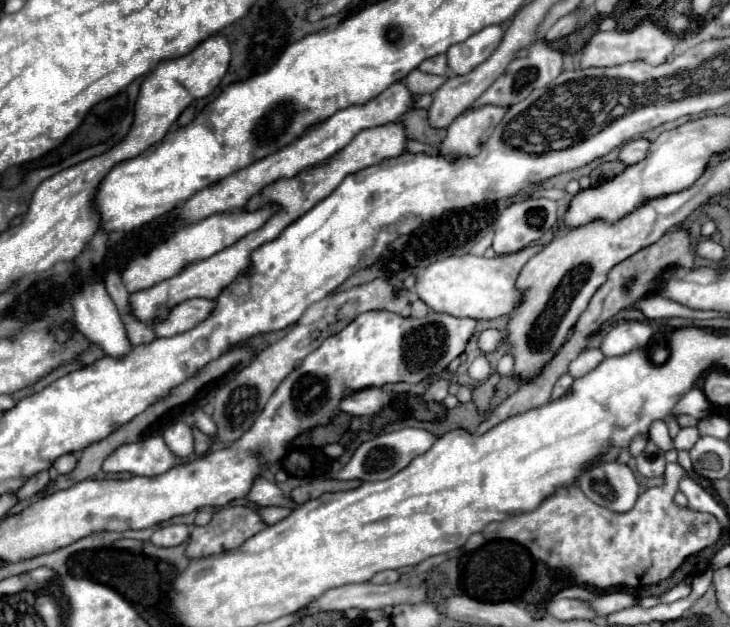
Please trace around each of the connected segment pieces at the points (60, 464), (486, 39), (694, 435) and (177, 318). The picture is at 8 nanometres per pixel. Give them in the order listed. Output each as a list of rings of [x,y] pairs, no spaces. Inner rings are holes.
[[[68,453],[68,455],[62,455],[60,459],[56,459],[54,467],[58,473],[70,473],[76,465],[76,455],[74,453]]]
[[[490,25],[448,49],[448,67],[454,75],[466,75],[488,59],[502,41],[502,27]]]
[[[686,427],[686,429],[680,429],[680,433],[674,437],[674,445],[676,445],[676,451],[680,449],[690,449],[692,443],[696,443],[700,437],[698,429],[696,427]]]
[[[188,299],[180,305],[176,305],[170,313],[168,319],[154,319],[152,321],[152,329],[156,333],[156,337],[172,337],[178,333],[184,333],[188,329],[192,329],[196,323],[200,323],[202,319],[206,319],[210,315],[210,311],[214,309],[216,303],[212,303],[210,299]]]

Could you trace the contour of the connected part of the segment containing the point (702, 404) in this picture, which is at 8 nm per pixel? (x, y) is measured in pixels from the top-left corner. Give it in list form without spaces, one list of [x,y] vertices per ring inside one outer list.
[[[690,389],[688,393],[684,393],[680,397],[680,401],[676,401],[676,407],[672,409],[674,417],[680,415],[692,415],[694,419],[704,419],[710,411],[710,403],[706,399],[706,395],[700,389]]]

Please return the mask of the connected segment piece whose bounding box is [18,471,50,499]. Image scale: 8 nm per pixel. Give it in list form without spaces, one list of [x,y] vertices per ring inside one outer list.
[[[40,471],[40,473],[32,475],[32,477],[24,483],[24,487],[20,487],[20,491],[18,491],[18,499],[26,499],[26,497],[32,497],[32,495],[40,493],[48,483],[50,483],[50,475],[48,475],[48,471]]]

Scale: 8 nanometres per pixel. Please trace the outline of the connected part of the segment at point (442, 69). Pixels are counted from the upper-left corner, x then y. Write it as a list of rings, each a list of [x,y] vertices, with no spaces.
[[[436,55],[432,59],[426,59],[424,63],[420,63],[418,67],[424,73],[432,73],[432,75],[446,75],[446,55]]]

